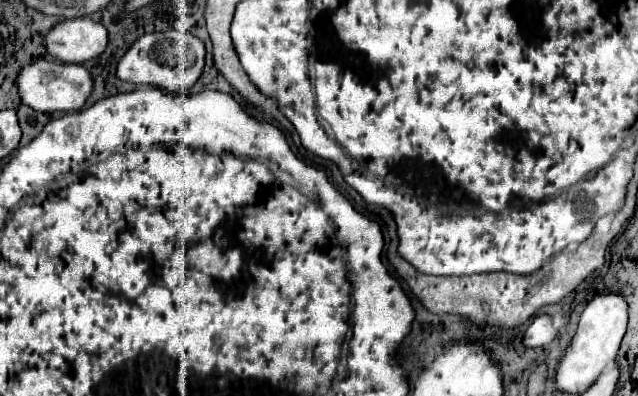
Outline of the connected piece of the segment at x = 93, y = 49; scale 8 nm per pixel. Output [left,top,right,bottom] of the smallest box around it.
[44,17,108,63]

